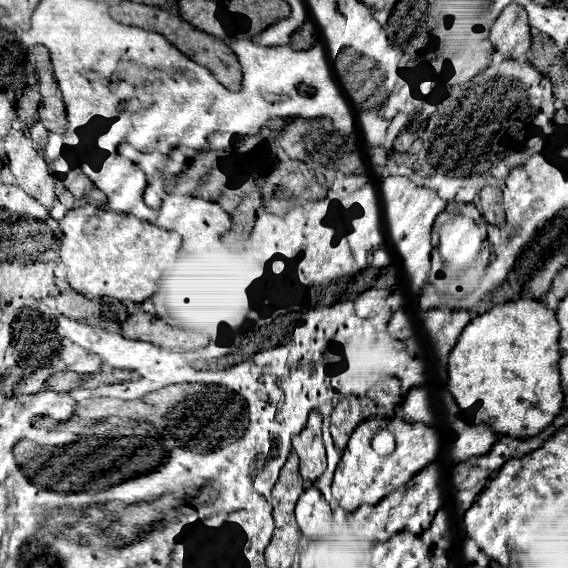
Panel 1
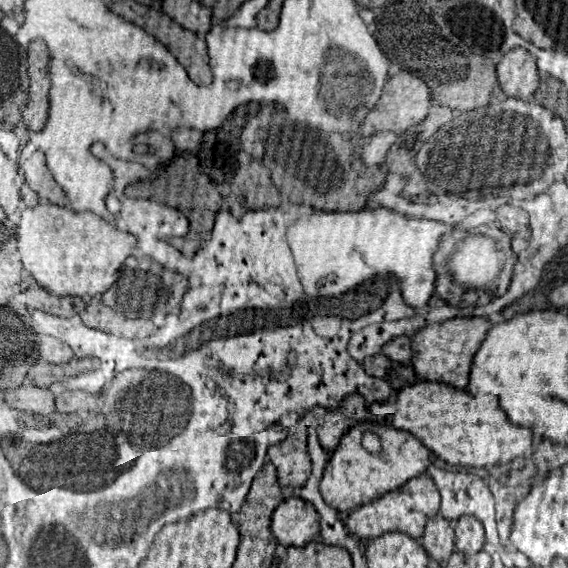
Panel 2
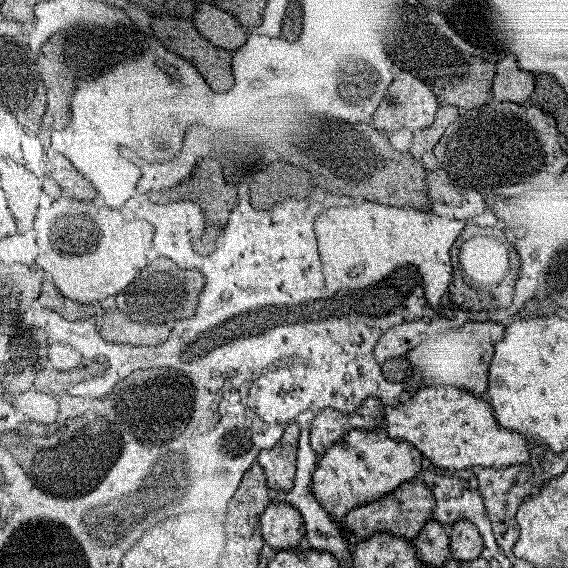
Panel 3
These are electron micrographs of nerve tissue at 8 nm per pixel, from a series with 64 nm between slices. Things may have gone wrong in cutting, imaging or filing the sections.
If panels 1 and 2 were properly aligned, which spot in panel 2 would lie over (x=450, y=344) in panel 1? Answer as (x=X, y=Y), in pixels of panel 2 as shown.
(x=468, y=347)

